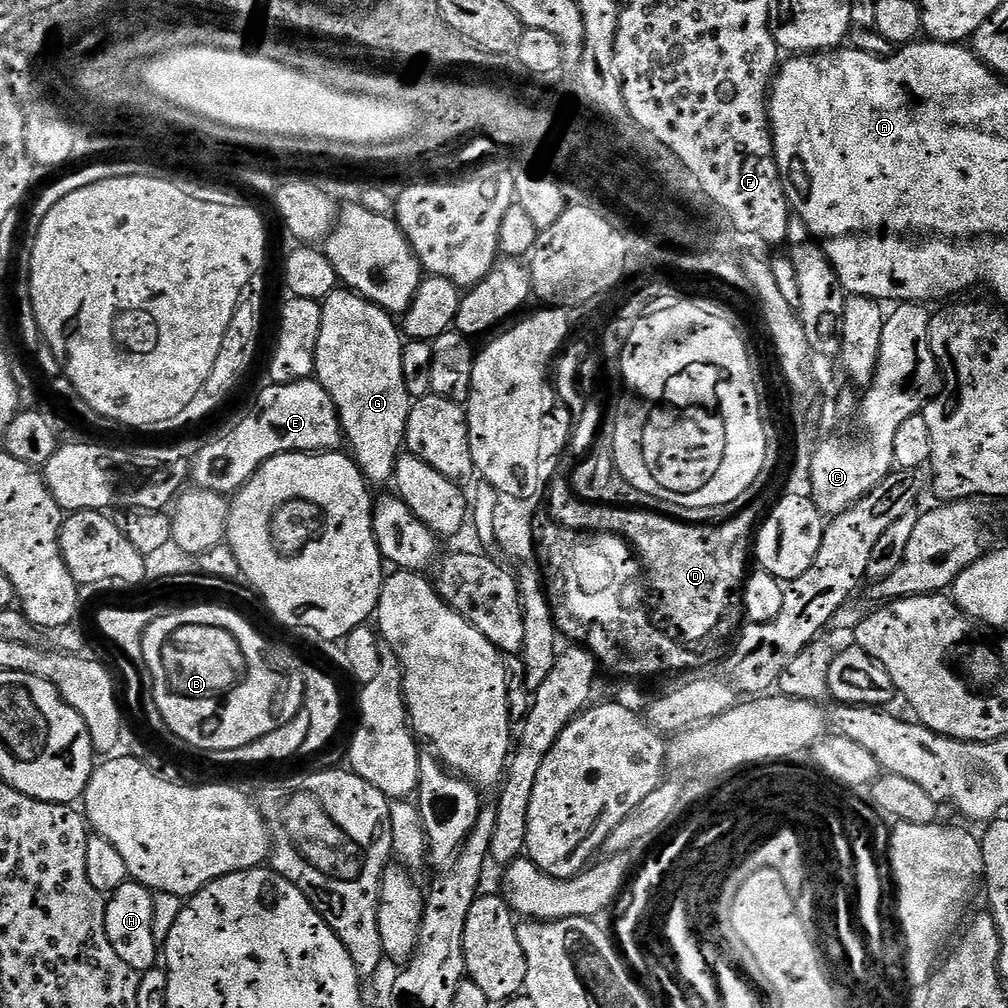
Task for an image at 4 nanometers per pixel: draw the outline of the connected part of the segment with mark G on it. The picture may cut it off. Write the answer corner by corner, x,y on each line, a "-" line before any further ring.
343,286
322,301
322,326
316,347
315,379
330,394
344,427
344,438
369,485
384,484
396,475
396,459
405,447
404,435
413,399
402,378
405,341
391,315
374,302

